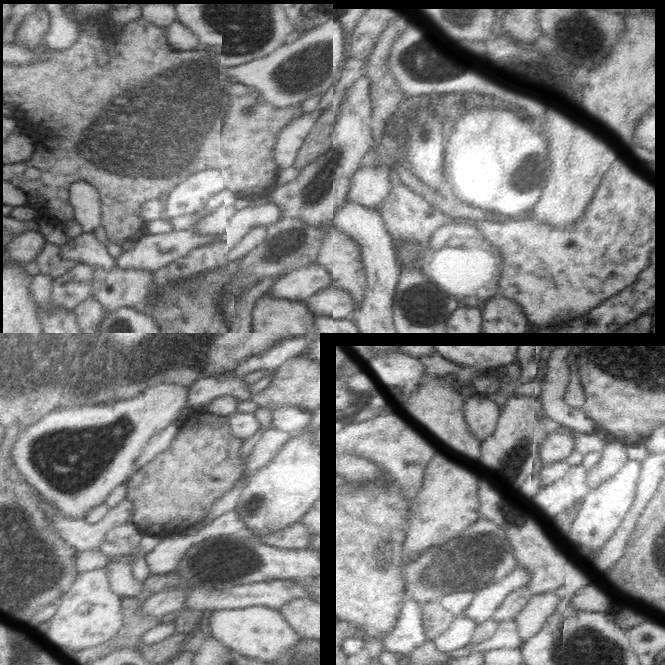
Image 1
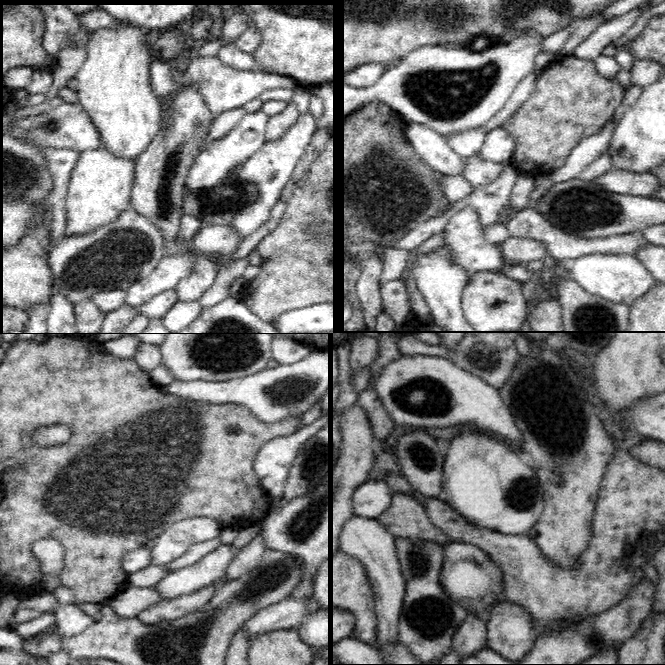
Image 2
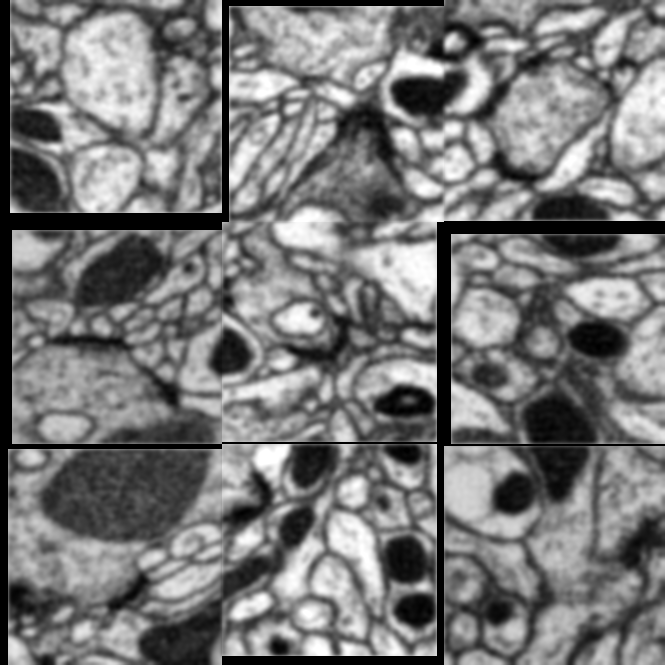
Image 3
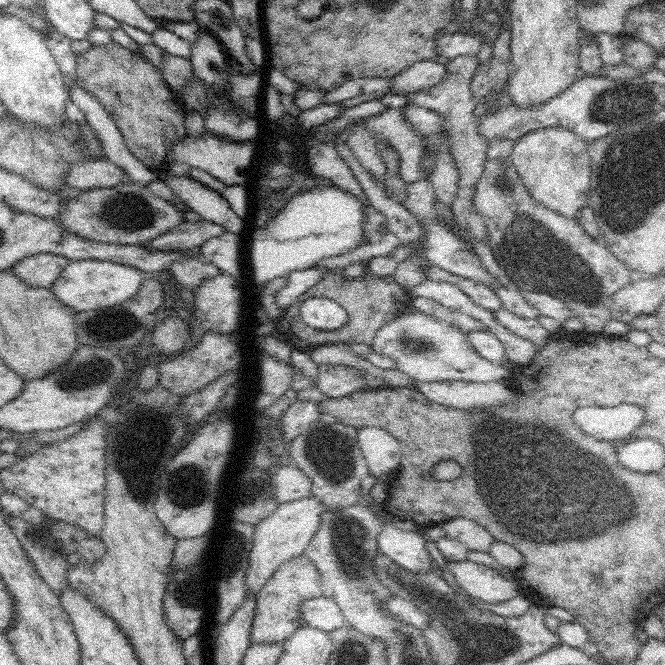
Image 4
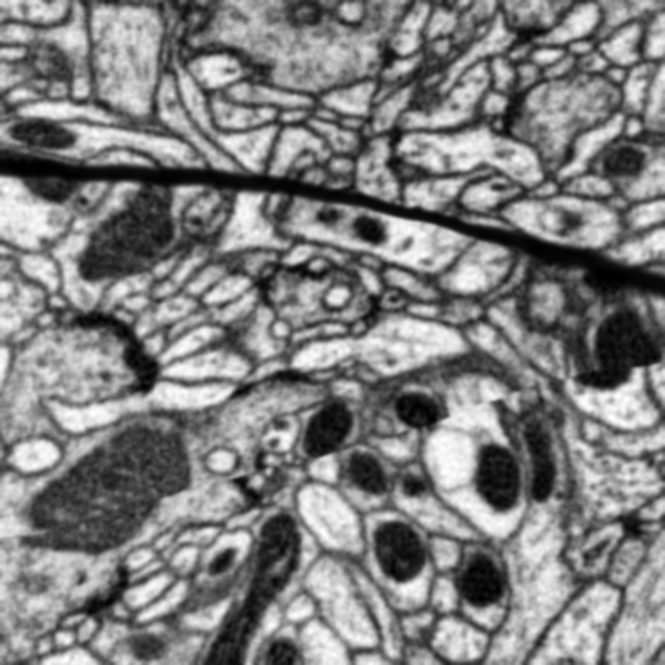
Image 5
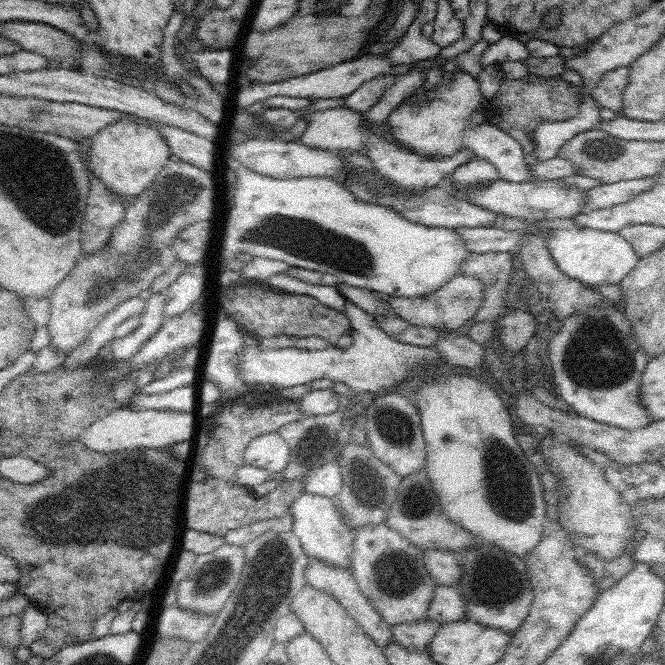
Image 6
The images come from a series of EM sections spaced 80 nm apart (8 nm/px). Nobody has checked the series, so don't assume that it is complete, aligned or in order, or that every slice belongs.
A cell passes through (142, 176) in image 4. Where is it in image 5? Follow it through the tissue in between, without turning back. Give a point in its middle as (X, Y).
(583, 147)

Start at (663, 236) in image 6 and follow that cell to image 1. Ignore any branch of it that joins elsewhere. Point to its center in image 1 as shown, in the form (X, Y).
(306, 619)

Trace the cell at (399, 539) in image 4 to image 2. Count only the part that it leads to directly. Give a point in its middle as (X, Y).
(247, 557)

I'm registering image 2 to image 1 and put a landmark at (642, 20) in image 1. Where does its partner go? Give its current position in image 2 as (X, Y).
(656, 319)

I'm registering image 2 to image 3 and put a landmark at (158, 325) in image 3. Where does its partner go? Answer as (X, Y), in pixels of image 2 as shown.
(149, 319)

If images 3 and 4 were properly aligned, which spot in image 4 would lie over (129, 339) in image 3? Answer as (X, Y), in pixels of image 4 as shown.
(541, 331)

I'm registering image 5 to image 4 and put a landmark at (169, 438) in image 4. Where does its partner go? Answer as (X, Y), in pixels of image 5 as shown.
(518, 429)

